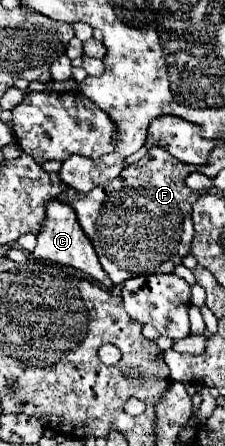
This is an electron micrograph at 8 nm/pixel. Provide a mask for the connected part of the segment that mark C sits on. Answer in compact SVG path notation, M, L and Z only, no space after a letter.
M53 200L51 204L47 204L47 220L45 220L45 226L43 226L41 234L37 236L37 246L33 250L33 256L35 258L43 258L43 260L51 260L51 262L57 262L57 264L63 264L63 266L77 268L83 274L87 274L93 280L97 280L101 286L105 286L109 290L113 288L113 282L101 270L101 264L97 260L97 254L95 254L93 246L91 246L91 242L87 240L87 236L83 234L81 226L79 226L79 222L75 218L75 212L67 204L61 204L57 200Z

